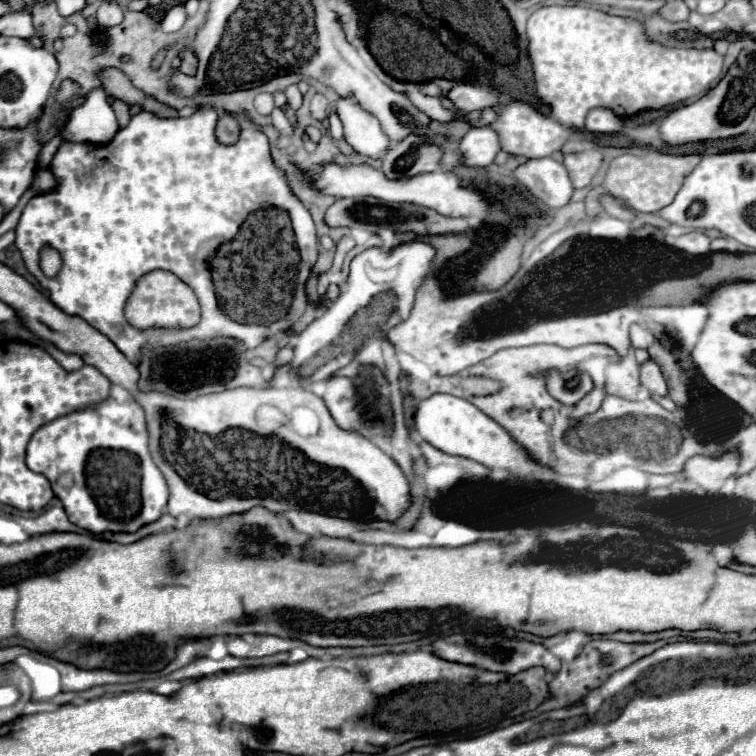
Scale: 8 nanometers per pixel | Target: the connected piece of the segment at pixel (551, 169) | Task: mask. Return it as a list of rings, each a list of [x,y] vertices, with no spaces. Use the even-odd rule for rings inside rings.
[[[530,158],[524,164],[520,164],[512,176],[532,192],[538,200],[542,200],[546,206],[560,208],[570,202],[572,196],[572,182],[568,178],[568,172],[562,162],[556,162],[554,158]]]

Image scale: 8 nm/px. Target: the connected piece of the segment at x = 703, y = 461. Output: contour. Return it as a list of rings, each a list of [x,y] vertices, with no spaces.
[[[728,450],[720,456],[694,456],[688,460],[684,474],[702,490],[714,494],[730,476],[738,472],[738,464],[740,456],[736,456],[736,450]]]

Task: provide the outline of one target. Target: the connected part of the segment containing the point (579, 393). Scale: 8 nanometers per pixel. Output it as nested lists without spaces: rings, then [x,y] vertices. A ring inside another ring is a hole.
[[[548,370],[544,378],[546,378],[548,394],[566,406],[578,404],[594,386],[592,378],[586,372],[578,372],[578,370],[568,370],[568,372]]]

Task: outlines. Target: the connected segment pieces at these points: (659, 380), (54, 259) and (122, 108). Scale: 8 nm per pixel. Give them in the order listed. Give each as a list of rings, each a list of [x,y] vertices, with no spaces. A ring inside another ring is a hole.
[[[648,358],[648,360],[640,366],[640,380],[642,380],[642,384],[650,390],[652,396],[664,396],[664,394],[668,394],[668,390],[666,390],[666,380],[664,380],[664,376],[662,376],[662,370],[660,370],[660,366],[658,366],[652,358]]]
[[[44,246],[41,250],[40,266],[46,276],[56,276],[56,272],[60,270],[60,256],[56,254],[56,250]]]
[[[112,98],[110,106],[112,106],[112,110],[114,110],[116,118],[118,118],[118,124],[126,126],[130,122],[130,108],[128,108],[128,104],[126,102],[118,102],[118,100]]]

